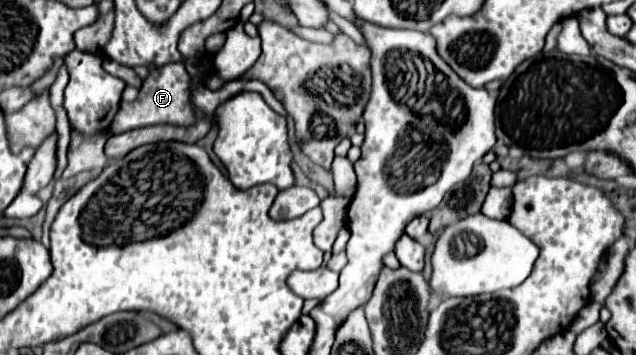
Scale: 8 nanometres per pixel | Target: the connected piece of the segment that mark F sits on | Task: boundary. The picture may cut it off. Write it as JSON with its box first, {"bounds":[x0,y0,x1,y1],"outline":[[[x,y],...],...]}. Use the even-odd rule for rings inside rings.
{"bounds":[110,62,193,134],"outline":[[[173,62],[165,64],[161,68],[155,68],[149,78],[143,82],[139,98],[135,102],[129,102],[127,106],[120,103],[119,110],[113,119],[110,129],[113,134],[121,134],[133,128],[143,128],[143,126],[153,126],[153,124],[191,124],[191,106],[189,106],[189,96],[191,96],[193,80],[187,74],[183,62]]]}

